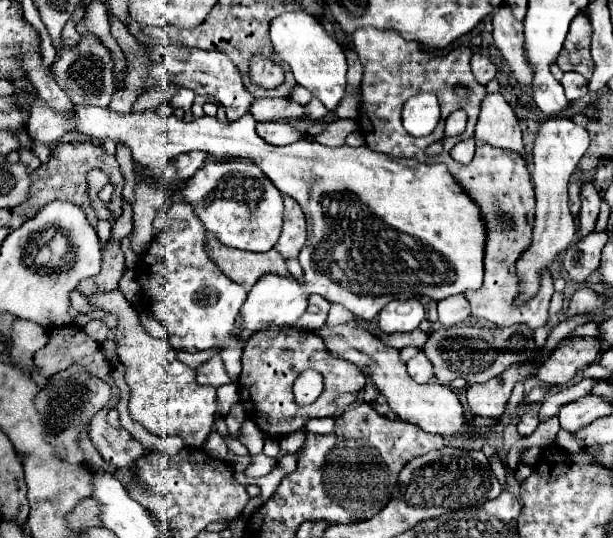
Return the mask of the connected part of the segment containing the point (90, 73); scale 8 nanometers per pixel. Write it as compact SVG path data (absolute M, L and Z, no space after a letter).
M87 34L75 46L61 44L61 54L51 66L51 74L55 76L57 84L67 92L73 104L89 104L89 106L103 106L107 108L111 96L115 92L115 78L113 78L113 62L109 50L101 44L95 34Z

